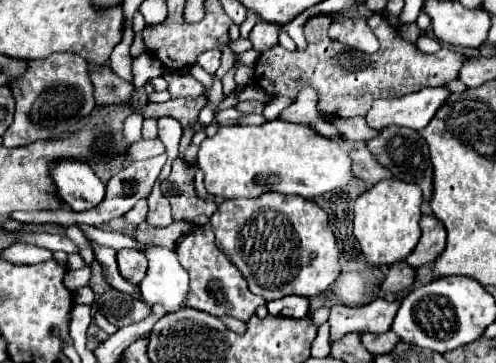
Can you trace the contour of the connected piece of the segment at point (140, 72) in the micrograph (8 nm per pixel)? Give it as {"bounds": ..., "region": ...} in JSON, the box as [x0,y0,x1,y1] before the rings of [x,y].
{"bounds":[133,53,165,89],"region":[[[144,53],[133,60],[133,85],[136,89],[144,86],[148,80],[161,76],[165,68],[162,62],[150,53]]]}

